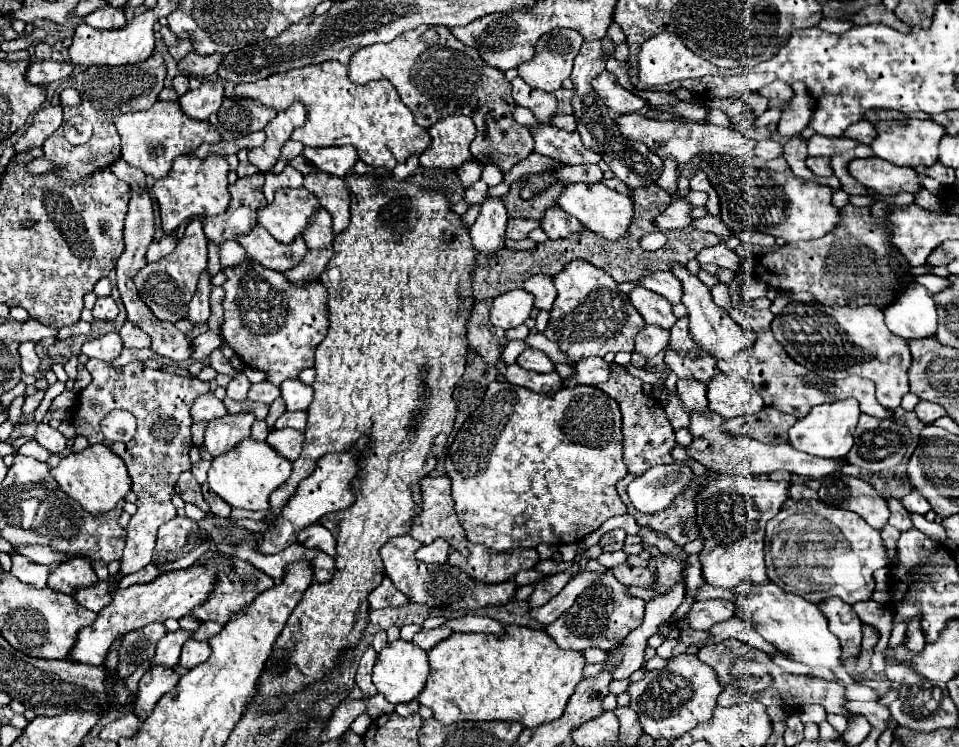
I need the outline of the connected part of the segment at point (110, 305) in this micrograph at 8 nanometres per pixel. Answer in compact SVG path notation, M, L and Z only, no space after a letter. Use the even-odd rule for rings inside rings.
M111 296L97 298L97 302L93 306L93 316L97 320L111 320L113 322L117 318L117 314L119 314L119 308L117 308L117 304L115 304L115 300Z

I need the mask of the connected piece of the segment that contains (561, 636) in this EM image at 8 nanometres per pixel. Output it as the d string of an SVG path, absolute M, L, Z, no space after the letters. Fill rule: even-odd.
M607 570L593 586L585 588L581 596L577 596L575 604L569 612L561 614L545 632L563 648L563 650L585 650L585 648L601 648L609 650L617 640L625 638L631 630L641 626L645 614L645 600L631 598L625 592L625 586L615 580L615 576Z

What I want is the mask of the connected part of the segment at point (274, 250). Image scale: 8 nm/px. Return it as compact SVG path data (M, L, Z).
M255 224L249 234L239 234L237 242L257 264L277 272L293 268L307 252L307 244L301 234L291 244L281 244L265 228L261 228L261 224Z

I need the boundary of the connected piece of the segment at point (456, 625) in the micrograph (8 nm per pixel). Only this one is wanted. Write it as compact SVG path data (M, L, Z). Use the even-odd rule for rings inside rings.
M467 614L455 620L449 620L447 626L453 632L489 632L489 634L505 634L505 626L489 616L475 616L475 614Z

